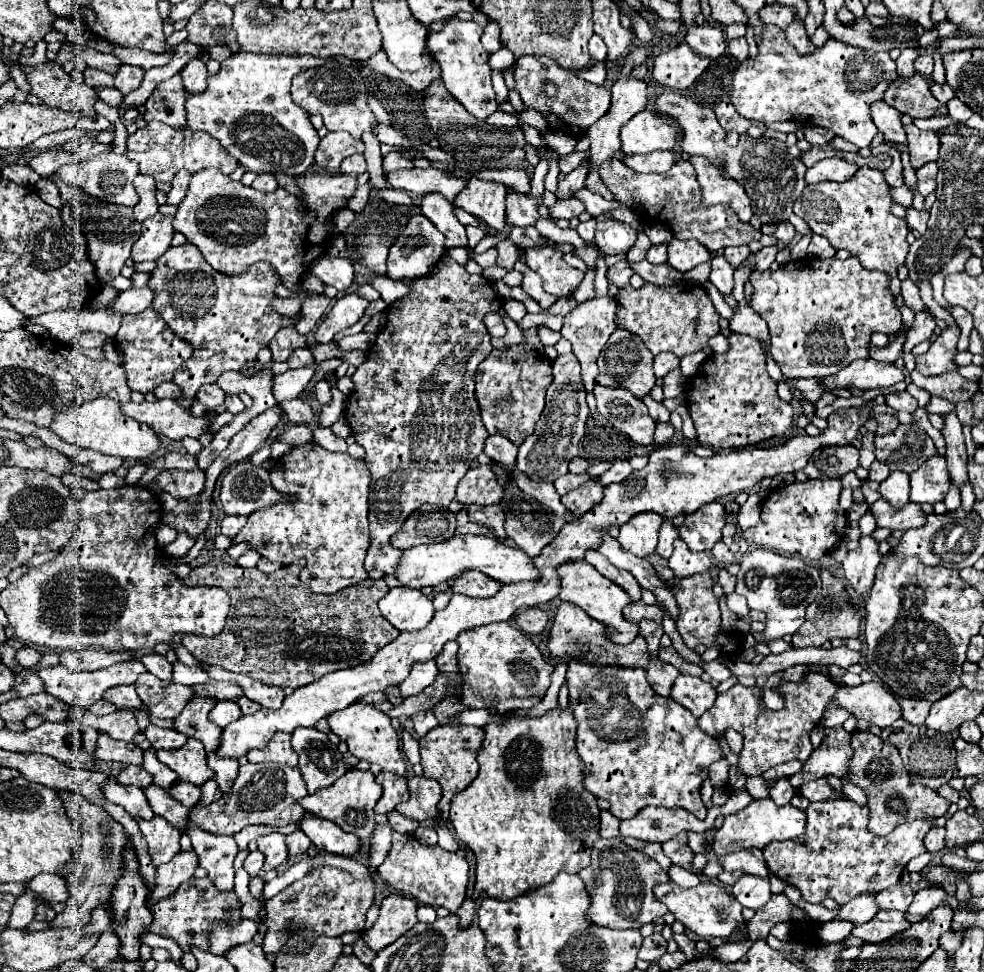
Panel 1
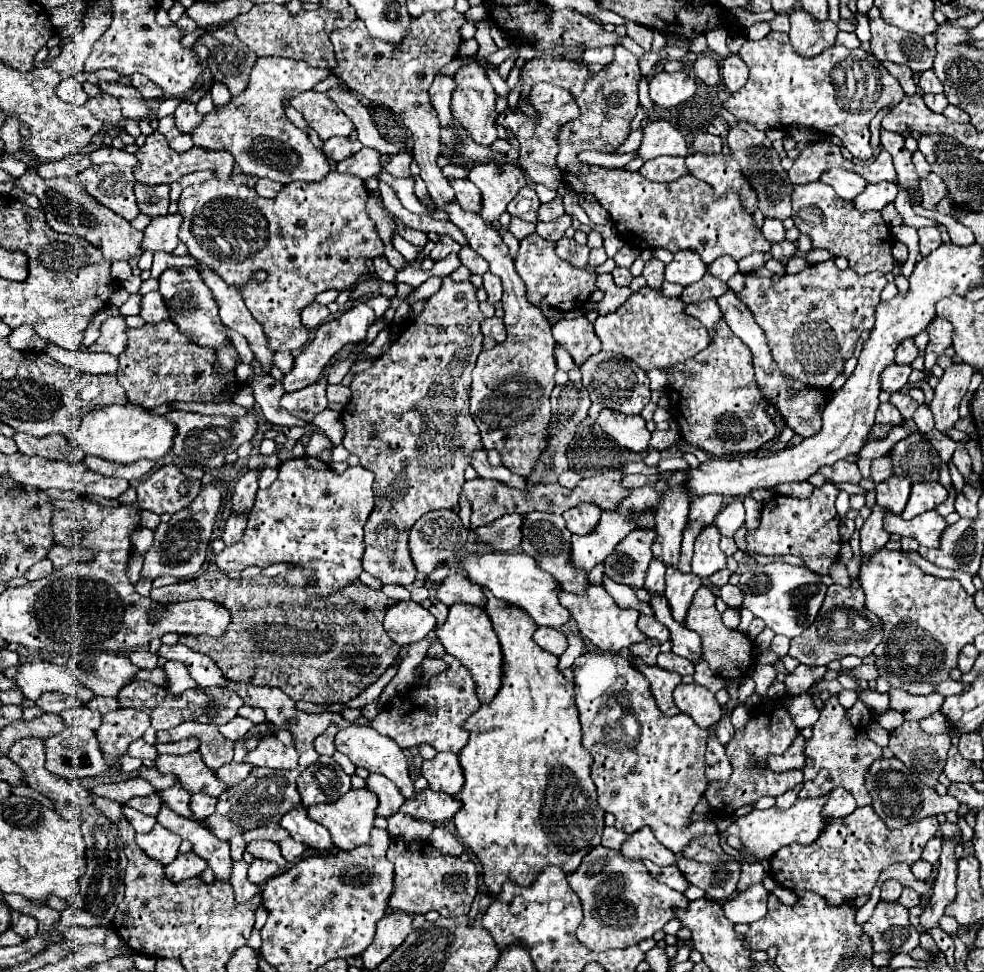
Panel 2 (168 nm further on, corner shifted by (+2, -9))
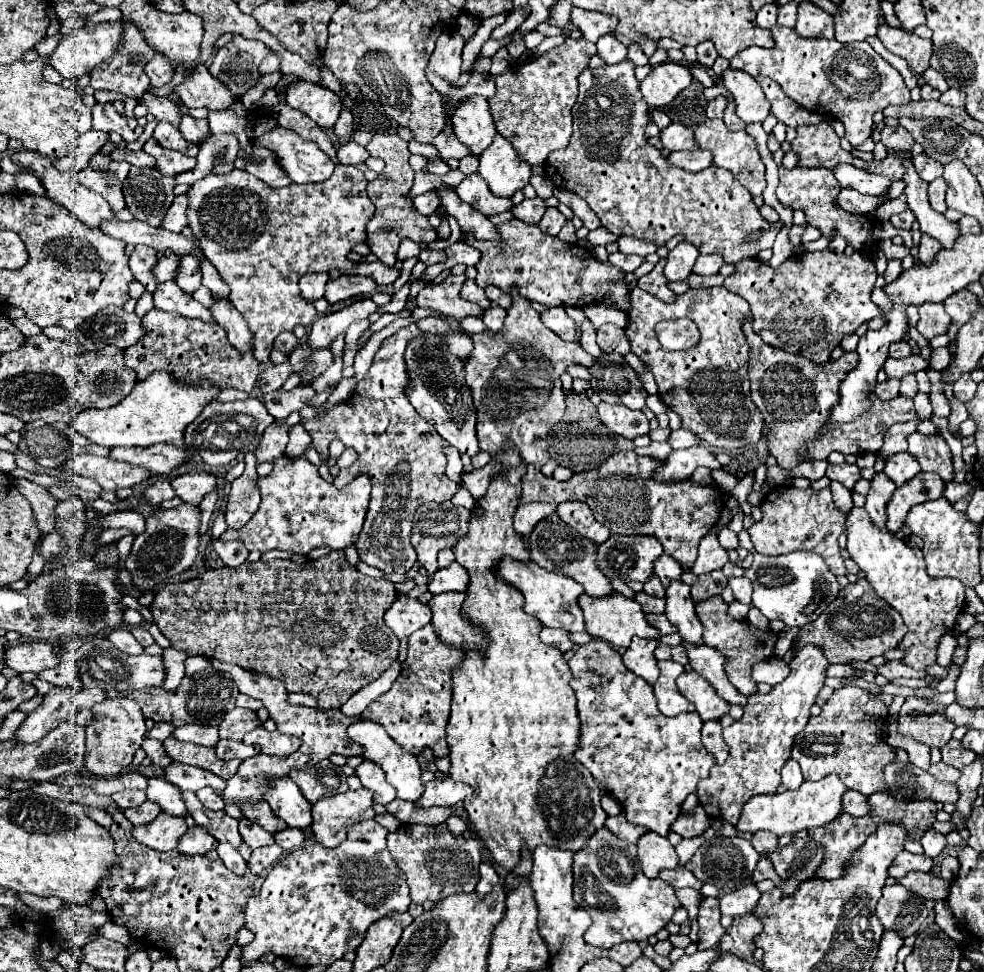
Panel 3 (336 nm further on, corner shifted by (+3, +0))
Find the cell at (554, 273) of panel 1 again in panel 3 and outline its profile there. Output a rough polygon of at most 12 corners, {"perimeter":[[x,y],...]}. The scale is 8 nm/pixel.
{"perimeter":[[517,218],[481,250],[477,280],[547,306],[609,292],[629,310],[623,272]]}

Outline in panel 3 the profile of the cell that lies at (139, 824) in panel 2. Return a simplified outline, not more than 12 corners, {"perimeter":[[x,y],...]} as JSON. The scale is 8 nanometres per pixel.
{"perimeter":[[147,800],[123,814],[133,826],[153,822],[161,808]]}

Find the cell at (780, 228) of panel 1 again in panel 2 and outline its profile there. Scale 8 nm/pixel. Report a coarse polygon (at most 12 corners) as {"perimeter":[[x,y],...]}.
{"perimeter":[[764,219],[762,233],[768,241],[784,239],[786,229],[780,219]]}

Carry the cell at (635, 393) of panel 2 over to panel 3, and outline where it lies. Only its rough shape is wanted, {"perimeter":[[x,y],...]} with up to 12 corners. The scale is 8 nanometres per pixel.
{"perimeter":[[623,354],[593,358],[591,388],[633,410],[647,392]]}

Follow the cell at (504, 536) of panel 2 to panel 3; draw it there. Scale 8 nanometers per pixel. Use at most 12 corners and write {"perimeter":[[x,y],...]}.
{"perimeter":[[521,504],[515,510],[515,532],[529,536],[533,526],[555,512],[555,504]]}

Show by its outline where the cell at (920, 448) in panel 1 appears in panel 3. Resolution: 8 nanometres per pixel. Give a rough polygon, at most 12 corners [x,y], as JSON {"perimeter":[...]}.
{"perimeter":[[939,434],[907,436],[921,470],[953,478],[951,450]]}

